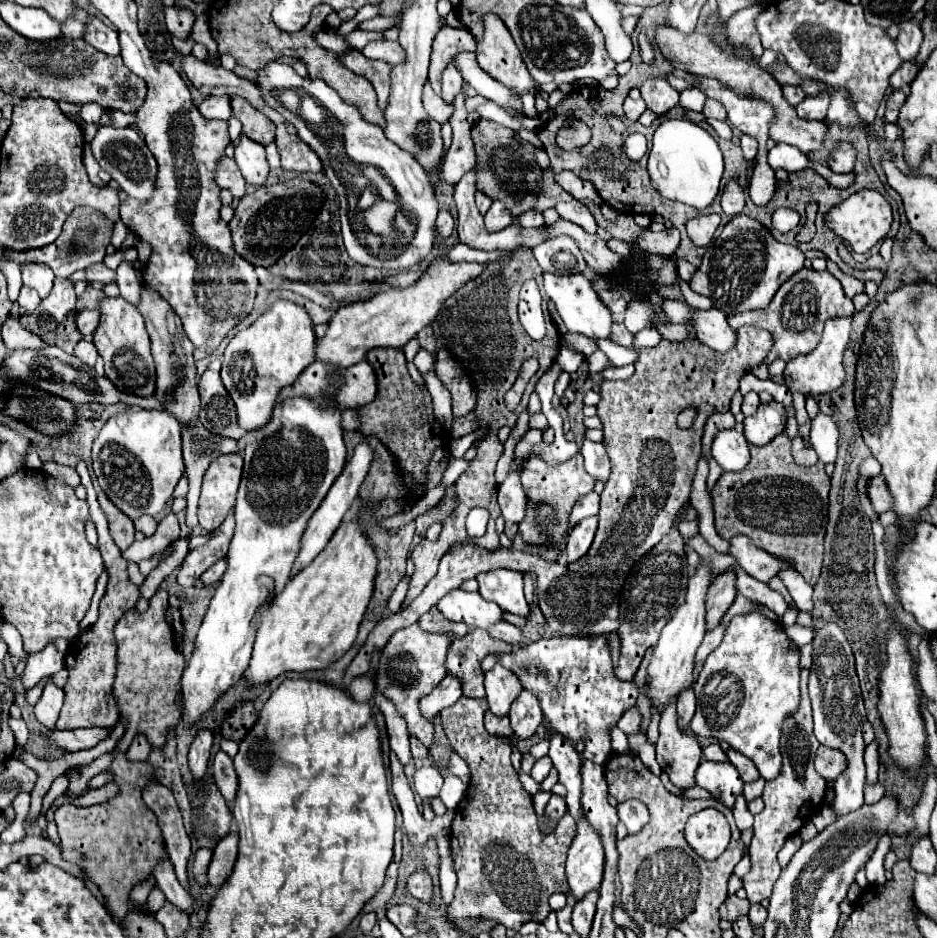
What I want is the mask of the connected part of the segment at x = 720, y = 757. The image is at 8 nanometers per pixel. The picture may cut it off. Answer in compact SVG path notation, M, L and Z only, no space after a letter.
M718 743L704 747L704 749L702 749L702 753L704 753L704 757L706 757L706 759L712 759L712 761L726 761L726 759L728 759L728 757L724 755L724 751L720 749L720 745L718 745Z

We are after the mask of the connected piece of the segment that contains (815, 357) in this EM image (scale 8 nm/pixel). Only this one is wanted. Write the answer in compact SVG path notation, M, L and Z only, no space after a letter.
M836 317L828 319L824 323L824 333L814 351L808 355L798 355L796 359L788 361L784 369L784 383L788 385L790 391L798 393L830 393L836 391L838 387L844 385L846 381L846 371L844 371L844 351L850 341L850 331L852 331L852 319L850 317Z

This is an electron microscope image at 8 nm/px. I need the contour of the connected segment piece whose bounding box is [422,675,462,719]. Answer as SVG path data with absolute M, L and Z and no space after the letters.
M446 675L440 685L422 699L422 711L426 713L426 717L436 717L436 713L440 713L444 707L454 705L458 699L462 697L462 681L458 681L456 675Z

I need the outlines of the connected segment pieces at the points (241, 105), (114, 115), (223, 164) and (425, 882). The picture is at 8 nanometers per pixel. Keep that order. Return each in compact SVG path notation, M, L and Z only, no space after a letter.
M232 95L232 113L236 119L242 121L242 133L248 135L250 139L262 145L268 145L274 141L276 125L256 107L252 107L244 97Z
M111 110L110 125L112 125L112 127L124 128L133 126L134 124L134 115L132 115L132 113L122 113L122 111L119 110Z
M228 155L220 157L218 165L216 165L216 173L214 173L214 181L220 189L228 189L236 199L242 199L246 193L246 183L244 177L240 173L240 169L236 167L236 161Z
M420 867L416 869L408 881L406 881L406 889L412 897L416 897L418 901L424 901L424 903L432 903L432 897L434 897L434 881L430 877L430 873Z

